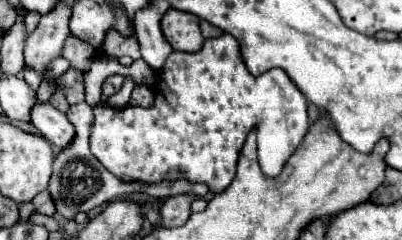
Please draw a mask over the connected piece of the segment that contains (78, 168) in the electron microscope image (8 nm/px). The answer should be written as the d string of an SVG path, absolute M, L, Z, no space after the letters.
M87 103L71 105L69 111L67 111L67 119L75 125L77 137L73 139L69 149L61 151L55 157L53 175L51 175L51 181L49 181L49 193L55 201L57 211L65 219L73 219L73 215L77 215L79 211L89 213L95 207L101 207L101 205L105 205L113 199L119 199L119 197L129 197L133 193L145 193L145 195L151 195L151 197L169 197L169 195L177 195L177 193L191 193L191 195L195 193L195 195L201 197L201 195L207 193L205 185L191 185L189 181L165 181L165 183L157 183L157 185L119 181L89 151L89 131L91 131L91 123L93 123L93 109Z

